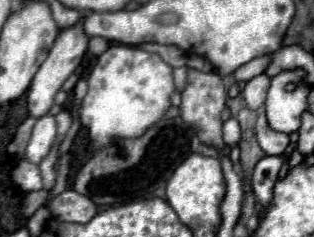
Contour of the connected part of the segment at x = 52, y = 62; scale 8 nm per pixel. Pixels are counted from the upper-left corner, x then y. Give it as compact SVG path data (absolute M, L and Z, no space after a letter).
M80 19L76 25L66 27L66 29L62 29L62 31L58 33L58 37L56 37L56 41L54 41L54 47L50 49L46 61L40 65L38 73L34 75L34 79L32 79L30 87L28 87L28 93L26 93L26 95L28 95L28 111L30 111L30 115L34 115L34 117L46 115L46 113L50 111L50 107L52 107L52 103L54 103L54 95L58 93L58 89L62 87L62 83L64 83L64 81L74 73L74 69L80 65L80 61L82 61L82 57L84 57L84 53L86 53L86 49L88 49L88 35L84 33L82 23L84 23L84 19Z

